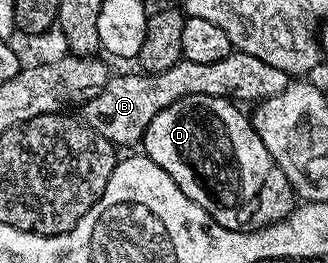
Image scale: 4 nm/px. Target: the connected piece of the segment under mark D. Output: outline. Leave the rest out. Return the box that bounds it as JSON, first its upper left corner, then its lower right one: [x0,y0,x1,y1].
[142,96,294,230]

